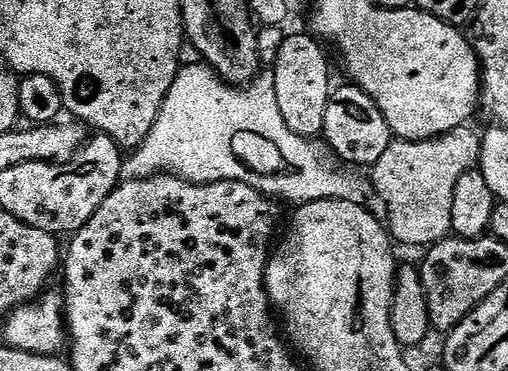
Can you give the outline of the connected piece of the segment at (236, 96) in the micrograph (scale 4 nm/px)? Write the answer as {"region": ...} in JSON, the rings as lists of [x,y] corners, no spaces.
{"region":[[[197,63],[187,68],[186,65],[179,67],[147,137],[125,157],[124,172],[127,177],[167,172],[195,182],[240,180],[272,198],[280,196],[284,200],[291,200],[294,206],[313,200],[343,200],[368,210],[373,216],[385,217],[384,198],[380,198],[369,175],[361,176],[357,167],[339,160],[329,144],[321,139],[301,136],[291,130],[288,122],[284,122],[284,114],[280,114],[280,102],[276,102],[273,71],[259,71],[249,84],[235,86],[226,83],[209,64]]]}

